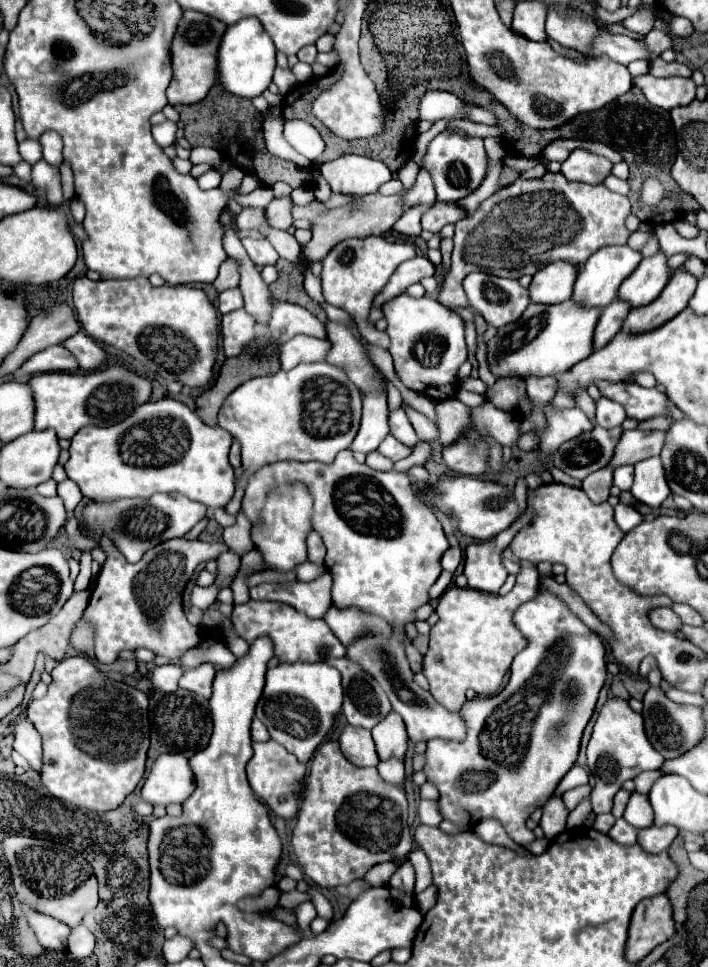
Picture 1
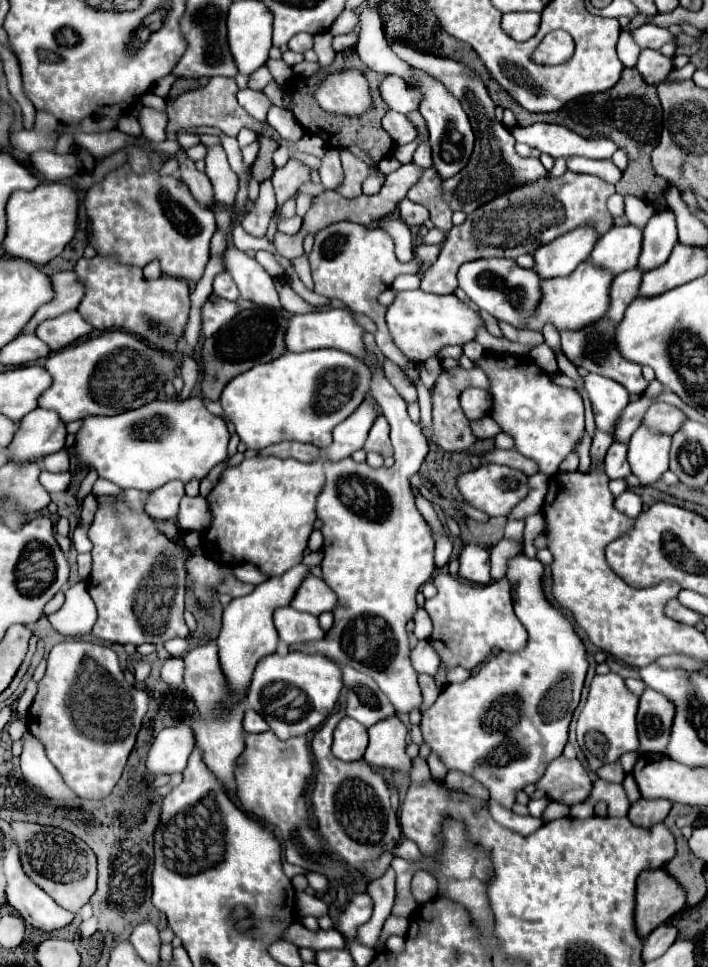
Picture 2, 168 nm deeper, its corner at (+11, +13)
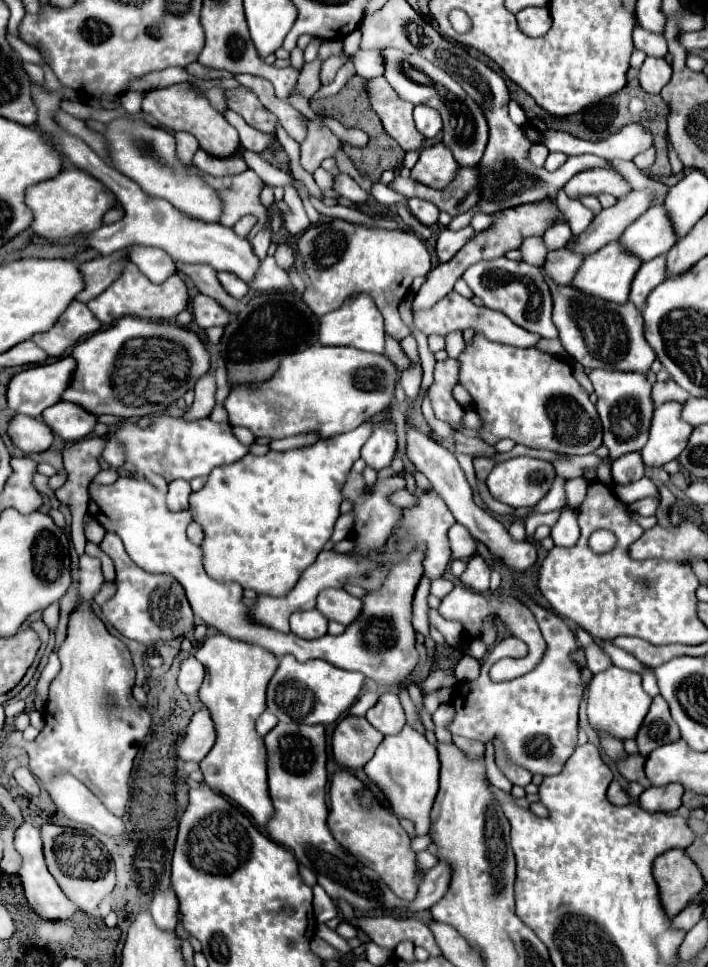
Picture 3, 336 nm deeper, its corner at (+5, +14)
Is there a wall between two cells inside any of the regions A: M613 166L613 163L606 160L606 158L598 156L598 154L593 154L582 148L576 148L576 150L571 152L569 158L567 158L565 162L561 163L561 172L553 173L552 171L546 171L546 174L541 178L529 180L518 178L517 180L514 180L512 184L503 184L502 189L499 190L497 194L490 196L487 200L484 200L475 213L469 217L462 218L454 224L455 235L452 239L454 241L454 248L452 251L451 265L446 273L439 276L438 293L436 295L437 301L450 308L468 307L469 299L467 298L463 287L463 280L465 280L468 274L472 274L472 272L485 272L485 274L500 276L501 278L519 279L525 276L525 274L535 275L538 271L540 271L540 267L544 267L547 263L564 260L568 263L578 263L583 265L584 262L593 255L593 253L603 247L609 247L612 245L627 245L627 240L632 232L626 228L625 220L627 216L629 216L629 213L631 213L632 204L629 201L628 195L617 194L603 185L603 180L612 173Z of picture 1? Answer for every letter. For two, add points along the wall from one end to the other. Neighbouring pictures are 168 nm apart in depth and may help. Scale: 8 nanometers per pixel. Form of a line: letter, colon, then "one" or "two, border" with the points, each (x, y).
A: two, border (560, 173), (568, 179), (575, 181), (593, 184), (602, 183)

